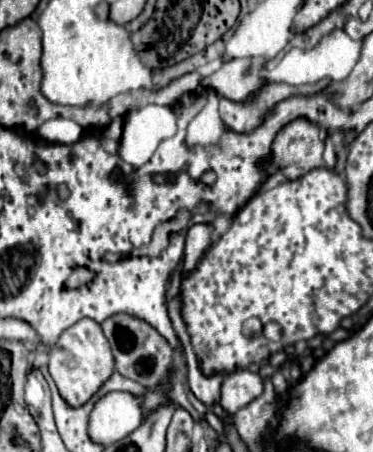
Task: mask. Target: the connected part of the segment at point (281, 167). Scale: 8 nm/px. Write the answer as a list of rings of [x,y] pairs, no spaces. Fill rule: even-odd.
[[[305,117],[289,121],[275,137],[271,145],[271,157],[261,169],[283,173],[287,181],[295,181],[315,167],[323,167],[325,139],[321,139],[319,127]]]

